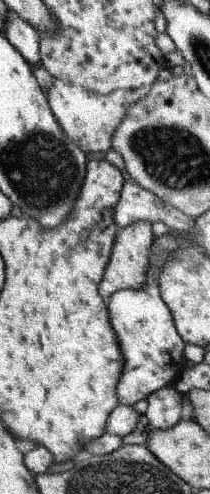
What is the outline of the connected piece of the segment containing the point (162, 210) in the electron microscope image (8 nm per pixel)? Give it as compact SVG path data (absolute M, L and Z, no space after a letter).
M123 180L123 186L114 206L112 220L119 231L134 222L161 222L168 227L168 232L187 233L192 220L170 204L156 198L152 192L140 188L134 180Z

